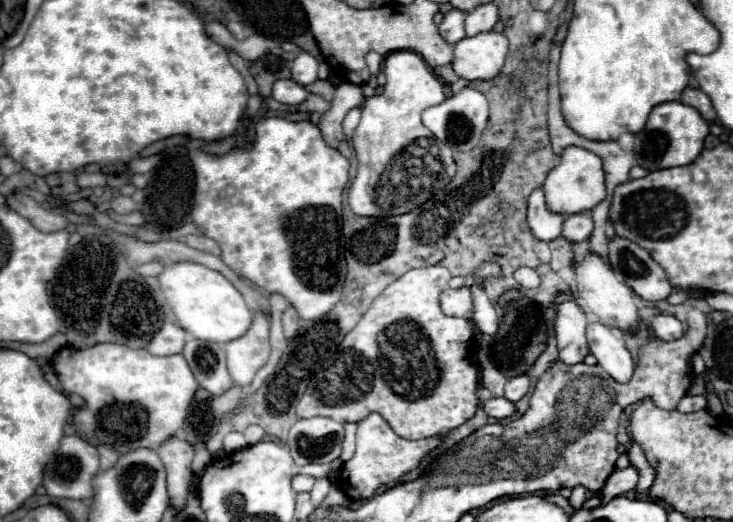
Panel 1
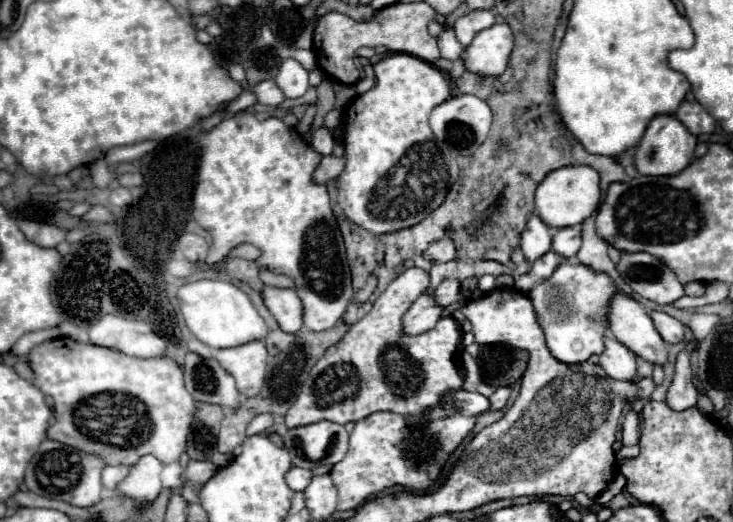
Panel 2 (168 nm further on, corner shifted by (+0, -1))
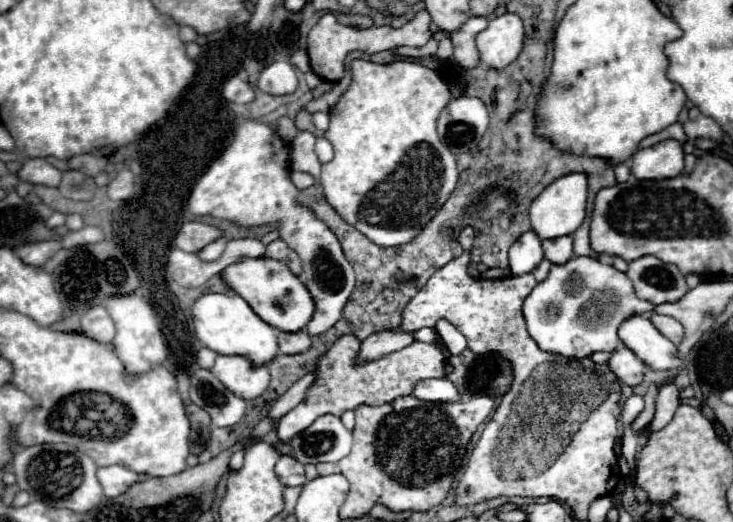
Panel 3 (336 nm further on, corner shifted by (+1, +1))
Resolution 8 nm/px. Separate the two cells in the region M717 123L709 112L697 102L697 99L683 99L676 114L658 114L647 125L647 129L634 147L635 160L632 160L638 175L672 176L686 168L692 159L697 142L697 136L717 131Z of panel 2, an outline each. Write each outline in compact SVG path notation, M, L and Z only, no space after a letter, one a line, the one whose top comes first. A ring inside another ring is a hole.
M683 99L681 105L674 114L684 126L695 136L717 131L717 123L709 112L697 102L697 99Z
M658 114L647 125L647 129L634 147L635 160L632 160L638 175L672 176L686 168L692 159L697 143L697 137L673 114Z

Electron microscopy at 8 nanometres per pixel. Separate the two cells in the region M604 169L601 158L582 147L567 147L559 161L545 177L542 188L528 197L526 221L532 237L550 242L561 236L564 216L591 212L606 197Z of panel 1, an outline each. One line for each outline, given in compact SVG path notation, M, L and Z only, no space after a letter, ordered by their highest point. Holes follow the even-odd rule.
M567 147L559 161L545 177L542 191L550 213L571 216L577 213L591 212L606 197L604 169L601 158L582 147Z
M542 188L533 190L528 197L526 221L532 237L550 242L561 236L564 215L550 213L546 207Z

